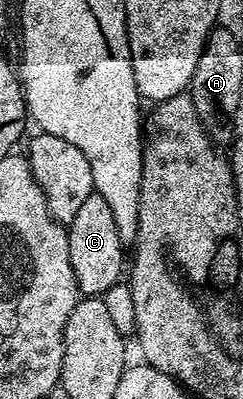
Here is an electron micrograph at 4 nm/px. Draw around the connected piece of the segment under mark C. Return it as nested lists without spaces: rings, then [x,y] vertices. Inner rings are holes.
[[[98,193],[86,196],[82,208],[78,208],[74,220],[67,223],[66,229],[70,244],[70,264],[74,268],[81,295],[102,296],[111,286],[121,281],[120,273],[126,270],[126,246],[118,236],[110,204],[106,204],[104,197]]]

